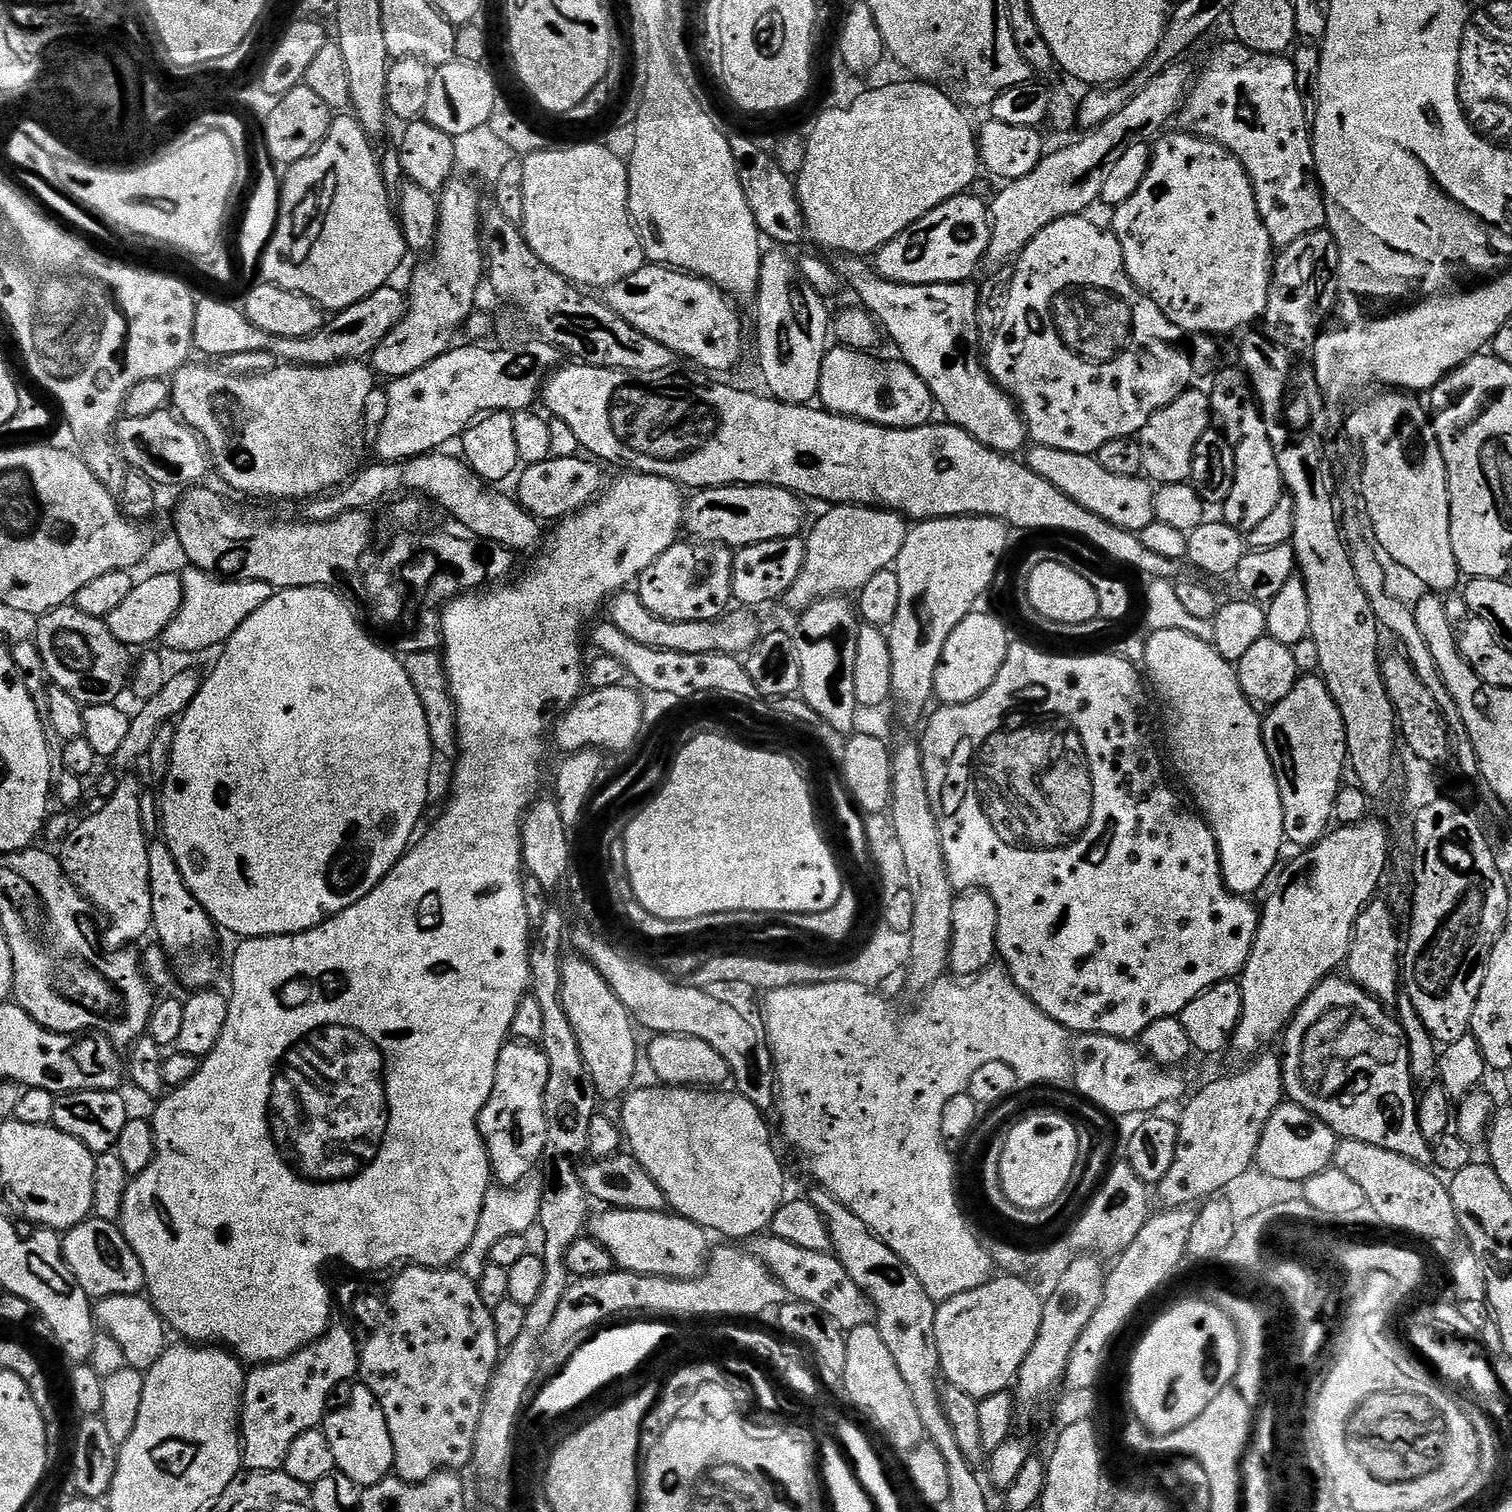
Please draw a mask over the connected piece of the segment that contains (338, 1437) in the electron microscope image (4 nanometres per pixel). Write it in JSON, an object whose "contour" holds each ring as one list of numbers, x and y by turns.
{"contour":[[356,1386,349,1394,348,1401,341,1408,335,1408,325,1415,322,1431,334,1453,336,1471,346,1474,346,1478,350,1478,350,1482,362,1490,389,1479,396,1466,394,1442,390,1442,390,1426,386,1426,386,1414,382,1414,378,1398,374,1398,368,1388]]}

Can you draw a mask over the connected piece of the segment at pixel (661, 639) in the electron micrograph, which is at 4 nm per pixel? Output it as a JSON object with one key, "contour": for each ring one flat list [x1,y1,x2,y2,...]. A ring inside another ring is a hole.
{"contour":[[625,590,616,593,607,605,610,623,618,628,628,639,641,643,642,646,652,647,658,651,680,651,682,654,706,654,707,652,724,653,727,656,747,654,762,635,762,627,751,616,748,610,729,611,719,620,707,620,706,622,670,622,660,620,646,606,642,606,642,598,639,591]]}

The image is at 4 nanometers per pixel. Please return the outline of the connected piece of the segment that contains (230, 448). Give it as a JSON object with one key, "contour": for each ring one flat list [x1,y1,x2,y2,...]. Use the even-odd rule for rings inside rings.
{"contour":[[189,362,177,370,170,380,170,404,184,423,189,424,200,435,210,457,211,467,230,487,244,496,261,496,268,500,301,500,307,502,325,495,342,484,347,484,365,463,364,460,364,407,372,396,372,387,378,383,371,367,364,362,331,364,325,368,303,368,301,364,274,366,269,372,257,372,250,376,234,376,219,367,207,368,204,364]]}

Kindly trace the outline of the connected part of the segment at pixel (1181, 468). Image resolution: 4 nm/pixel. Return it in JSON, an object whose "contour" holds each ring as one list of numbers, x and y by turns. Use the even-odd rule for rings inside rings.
{"contour":[[1189,390,1174,398,1170,406,1162,406,1142,426,1138,439,1142,446,1143,475,1153,485,1186,484,1192,479,1192,463,1194,462,1194,446,1213,427,1212,401,1209,393]]}

